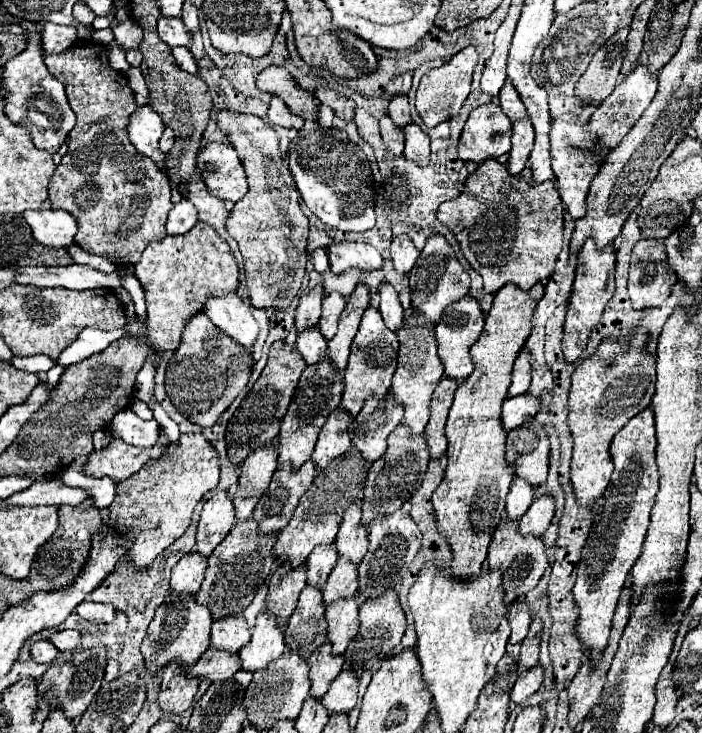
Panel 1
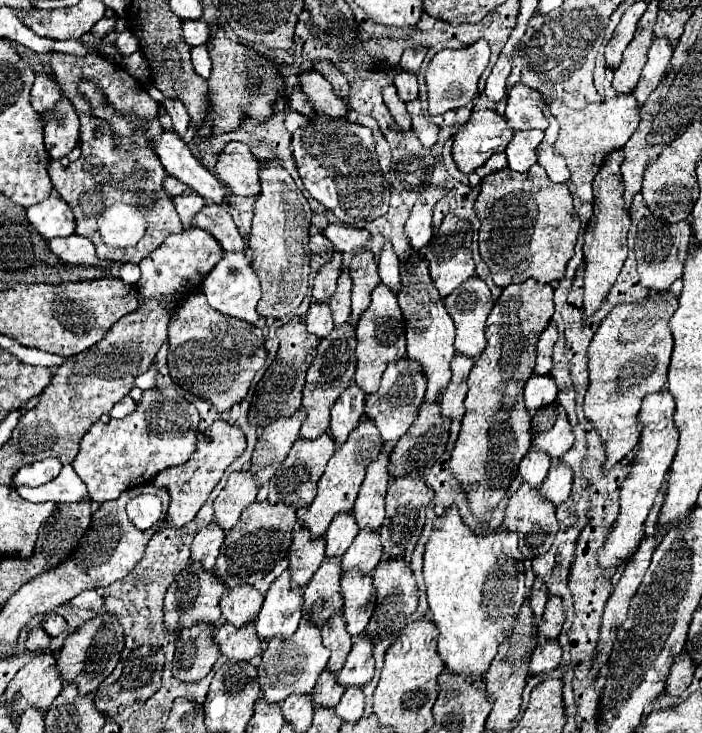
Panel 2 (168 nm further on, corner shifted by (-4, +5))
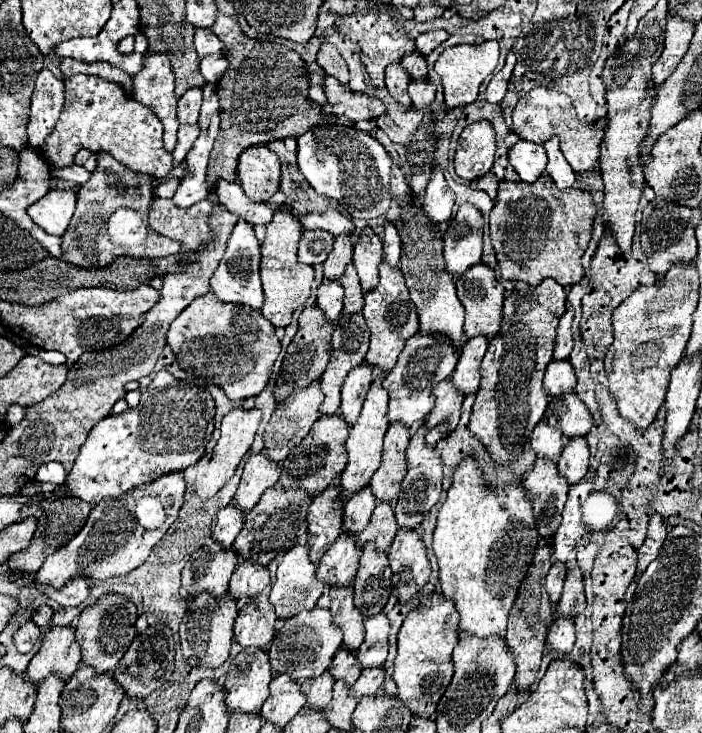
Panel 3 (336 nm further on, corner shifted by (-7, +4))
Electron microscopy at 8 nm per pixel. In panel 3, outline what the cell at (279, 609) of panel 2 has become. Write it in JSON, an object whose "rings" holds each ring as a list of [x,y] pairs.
{"rings":[[[294,545],[284,555],[284,559],[280,561],[276,581],[274,581],[272,591],[270,591],[270,601],[276,609],[276,615],[280,619],[288,619],[288,617],[292,617],[292,615],[296,615],[304,609],[316,607],[316,601],[320,599],[320,595],[324,591],[324,585],[326,583],[316,577],[316,565],[308,557],[308,545]]]}

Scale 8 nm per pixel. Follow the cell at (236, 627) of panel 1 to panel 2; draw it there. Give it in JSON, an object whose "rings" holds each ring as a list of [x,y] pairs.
{"rings":[[[239,586],[239,588],[227,590],[219,606],[221,606],[223,620],[241,628],[257,620],[261,604],[263,604],[263,596],[255,588]]]}

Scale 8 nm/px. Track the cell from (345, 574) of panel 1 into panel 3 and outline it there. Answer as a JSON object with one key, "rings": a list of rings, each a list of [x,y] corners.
{"rings":[[[378,503],[372,517],[370,517],[370,523],[358,535],[358,545],[362,547],[368,541],[374,541],[380,551],[388,551],[396,531],[398,531],[398,523],[394,517],[394,505],[392,503]]]}

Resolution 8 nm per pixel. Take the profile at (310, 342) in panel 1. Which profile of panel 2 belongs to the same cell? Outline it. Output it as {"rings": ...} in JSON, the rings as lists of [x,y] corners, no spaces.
{"rings":[[[311,304],[309,312],[305,316],[305,324],[307,324],[309,334],[315,334],[319,340],[327,338],[331,334],[331,330],[335,328],[329,304]]]}

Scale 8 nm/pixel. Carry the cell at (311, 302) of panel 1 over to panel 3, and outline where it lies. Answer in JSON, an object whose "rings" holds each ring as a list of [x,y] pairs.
{"rings":[[[350,235],[334,237],[334,247],[324,263],[324,277],[326,279],[340,279],[342,277],[346,265],[352,261],[352,249],[354,249],[354,243],[352,243]]]}

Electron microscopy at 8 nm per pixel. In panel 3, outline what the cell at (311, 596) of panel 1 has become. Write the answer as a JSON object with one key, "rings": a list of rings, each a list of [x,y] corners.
{"rings":[[[342,535],[322,555],[318,577],[328,585],[346,585],[356,577],[362,549],[356,547],[356,535]]]}

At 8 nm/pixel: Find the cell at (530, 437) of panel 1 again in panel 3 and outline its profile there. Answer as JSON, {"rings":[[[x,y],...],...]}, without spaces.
{"rings":[[[574,391],[552,397],[544,415],[546,415],[548,423],[552,427],[562,429],[562,433],[568,439],[582,437],[592,427],[592,415],[590,415],[588,407],[580,401],[580,397]]]}

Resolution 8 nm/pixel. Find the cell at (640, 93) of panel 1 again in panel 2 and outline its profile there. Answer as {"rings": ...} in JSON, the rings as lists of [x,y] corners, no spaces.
{"rings":[[[667,38],[653,40],[653,44],[649,48],[647,62],[641,70],[639,84],[633,88],[633,92],[629,92],[629,96],[633,96],[637,100],[637,104],[643,104],[649,98],[649,94],[659,86],[659,82],[669,66],[671,54],[673,54],[673,48],[671,48]]]}

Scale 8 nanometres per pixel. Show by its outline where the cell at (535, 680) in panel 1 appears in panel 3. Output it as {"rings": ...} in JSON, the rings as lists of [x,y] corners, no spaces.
{"rings":[[[568,617],[554,619],[548,629],[548,647],[552,651],[560,651],[566,655],[568,651],[572,651],[572,645],[574,645],[574,619]]]}

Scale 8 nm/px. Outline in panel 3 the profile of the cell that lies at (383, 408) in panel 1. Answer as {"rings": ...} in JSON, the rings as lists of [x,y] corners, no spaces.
{"rings":[[[420,331],[412,335],[412,339],[408,339],[406,347],[402,349],[396,367],[384,379],[384,389],[390,393],[388,419],[402,421],[406,427],[420,423],[434,407],[432,387],[454,373],[458,357],[460,351],[452,347],[448,339],[440,339],[440,335],[420,335]]]}

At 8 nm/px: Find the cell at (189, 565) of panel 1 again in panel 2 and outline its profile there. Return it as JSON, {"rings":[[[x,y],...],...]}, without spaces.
{"rings":[[[215,524],[199,530],[191,544],[191,562],[199,562],[205,570],[213,570],[223,538],[225,532]]]}

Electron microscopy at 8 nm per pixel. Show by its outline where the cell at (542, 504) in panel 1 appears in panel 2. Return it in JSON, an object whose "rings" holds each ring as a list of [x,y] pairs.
{"rings":[[[555,462],[553,468],[549,470],[547,478],[543,480],[543,484],[539,488],[539,494],[557,508],[559,504],[563,504],[569,498],[571,484],[573,484],[571,468],[563,462]]]}

